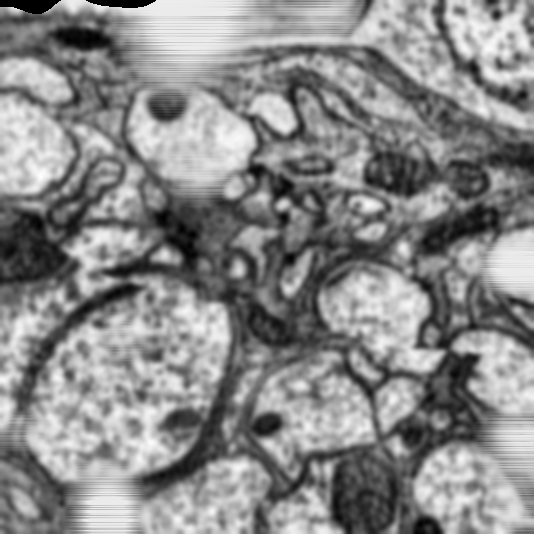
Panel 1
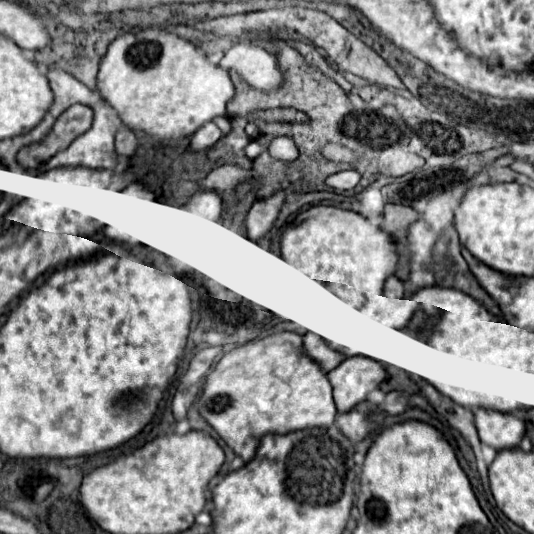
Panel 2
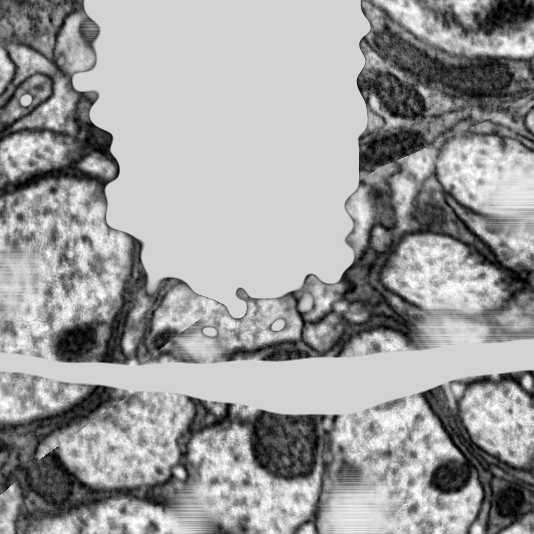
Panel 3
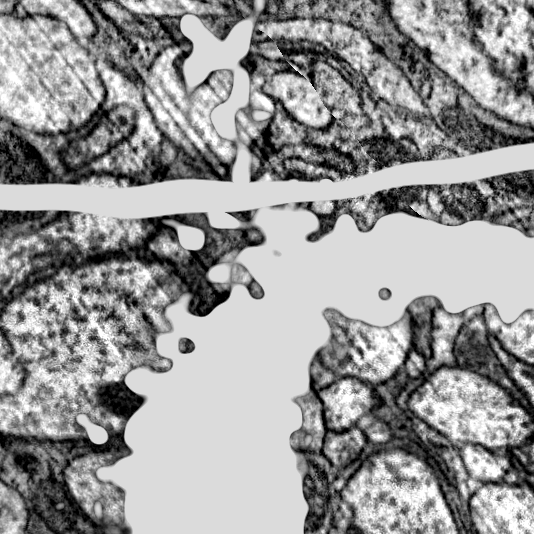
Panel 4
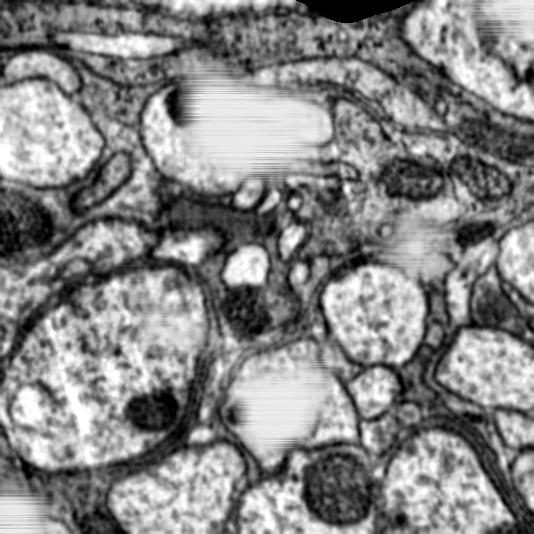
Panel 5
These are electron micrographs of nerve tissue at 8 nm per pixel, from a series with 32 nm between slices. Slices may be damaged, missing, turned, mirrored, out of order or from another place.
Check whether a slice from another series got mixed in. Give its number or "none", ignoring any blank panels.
none

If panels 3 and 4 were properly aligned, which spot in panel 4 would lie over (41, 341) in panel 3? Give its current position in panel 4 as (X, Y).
(89, 387)

